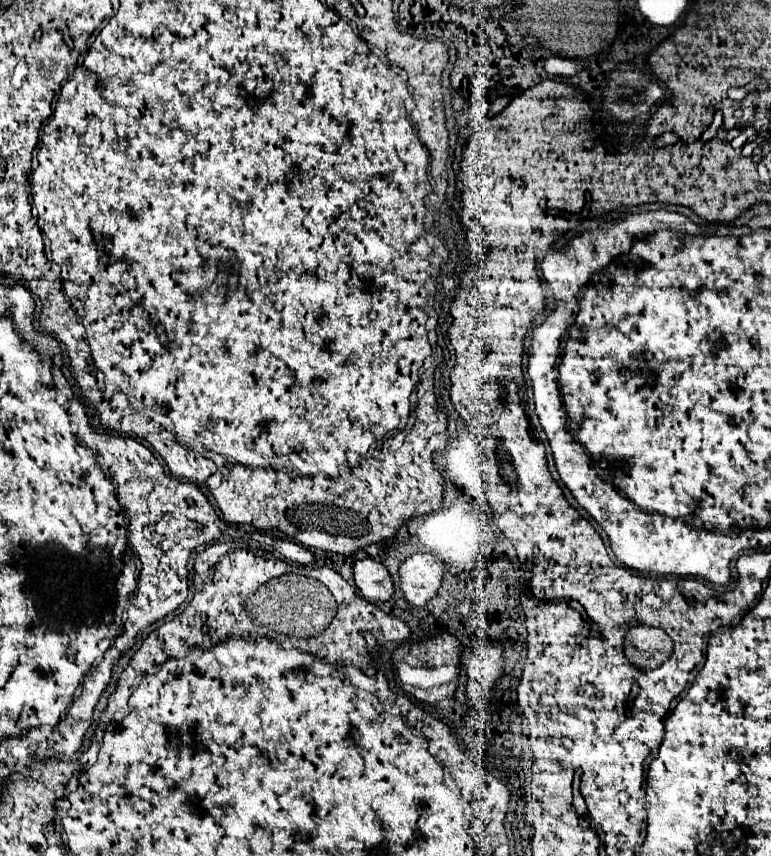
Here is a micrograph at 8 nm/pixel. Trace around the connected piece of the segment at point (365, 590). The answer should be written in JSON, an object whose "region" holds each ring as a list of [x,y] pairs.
{"region":[[[372,558],[356,560],[352,566],[352,572],[354,572],[354,582],[360,594],[368,602],[386,602],[394,594],[392,578],[380,562]]]}

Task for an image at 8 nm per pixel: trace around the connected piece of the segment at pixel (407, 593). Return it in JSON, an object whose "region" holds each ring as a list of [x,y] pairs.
{"region":[[[414,554],[400,564],[398,574],[404,598],[412,606],[424,606],[440,588],[444,564],[432,554]]]}

